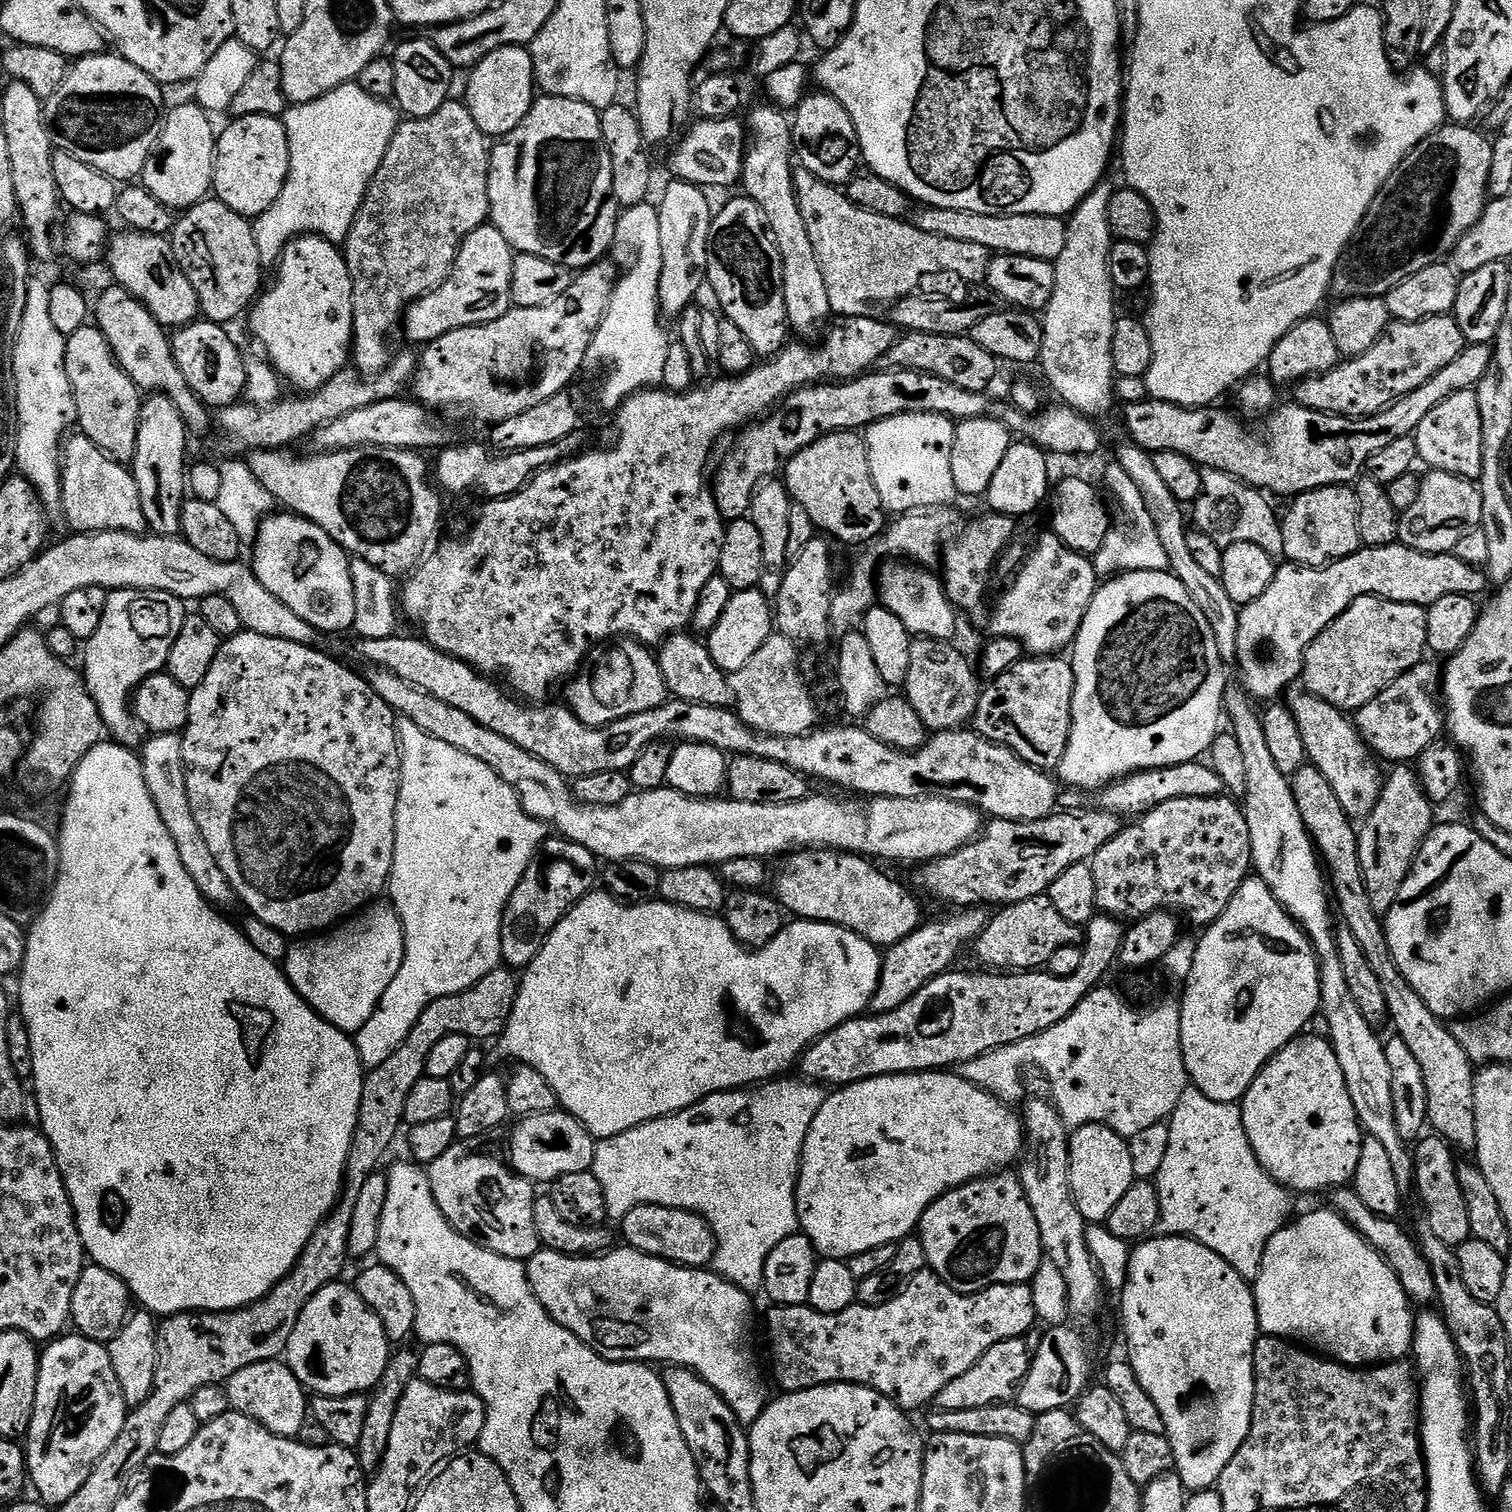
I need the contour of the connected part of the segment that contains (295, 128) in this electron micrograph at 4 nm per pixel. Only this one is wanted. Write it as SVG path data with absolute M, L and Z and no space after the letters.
M355 82L343 84L341 88L336 88L309 104L289 107L286 116L290 146L290 170L286 186L282 186L278 202L274 202L274 206L270 206L270 210L266 210L261 216L255 217L252 225L260 263L265 266L279 264L284 247L295 237L311 234L333 242L343 242L346 239L350 234L350 226L362 206L366 190L378 166L382 166L382 158L398 127L397 109L389 101L366 94L366 90L362 90Z

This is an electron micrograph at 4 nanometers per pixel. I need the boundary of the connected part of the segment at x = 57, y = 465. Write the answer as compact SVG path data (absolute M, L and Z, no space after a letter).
M33 275L26 290L26 310L12 355L16 379L16 468L32 483L45 509L60 508L62 445L76 424L76 407L70 378L66 378L66 338L50 319L50 284Z

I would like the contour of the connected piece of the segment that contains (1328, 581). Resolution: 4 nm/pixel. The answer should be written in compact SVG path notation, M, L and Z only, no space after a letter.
M1399 542L1381 548L1361 547L1360 551L1332 564L1325 564L1323 568L1306 568L1291 562L1281 563L1274 574L1274 582L1266 586L1266 594L1262 594L1262 598L1254 598L1254 602L1240 608L1238 646L1234 657L1234 664L1240 667L1239 683L1256 702L1272 702L1283 697L1292 686L1288 684L1295 680L1297 683L1303 677L1304 655L1314 638L1318 638L1318 634L1326 630L1326 626L1333 624L1354 601L1363 596L1383 596L1385 600L1427 606L1438 602L1438 598L1446 598L1446 594L1479 597L1479 592L1484 587L1489 587L1489 584L1484 568L1470 566L1451 552L1419 552Z

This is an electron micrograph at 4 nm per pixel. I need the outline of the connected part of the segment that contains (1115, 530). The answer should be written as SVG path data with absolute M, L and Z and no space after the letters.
M1112 462L1105 474L1104 482L1112 493L1115 502L1124 514L1124 522L1119 526L1110 528L1102 546L1092 557L1097 575L1102 578L1111 578L1126 572L1162 572L1170 566L1166 550L1158 538L1157 528L1154 526L1150 512L1146 510L1145 499L1130 474L1123 470L1118 462Z

